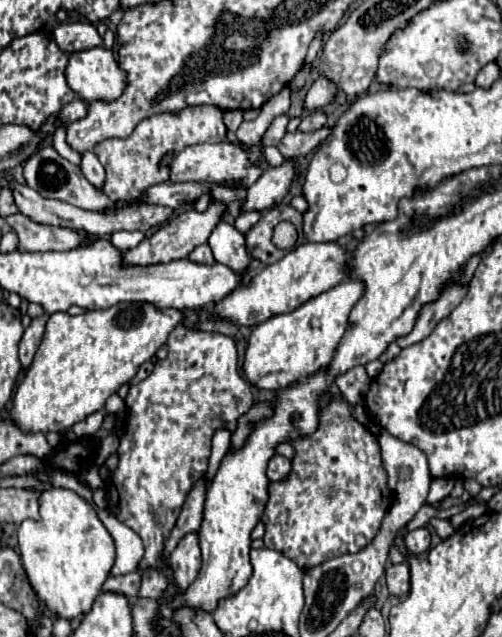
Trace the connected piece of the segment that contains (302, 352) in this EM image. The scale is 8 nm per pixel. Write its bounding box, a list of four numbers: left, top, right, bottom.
[245,282,361,390]

